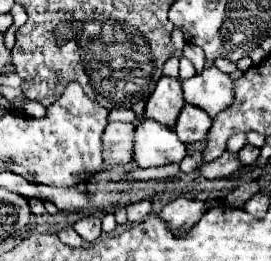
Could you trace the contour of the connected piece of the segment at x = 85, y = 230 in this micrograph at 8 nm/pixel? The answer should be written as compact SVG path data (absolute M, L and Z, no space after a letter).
M84 216L74 224L74 230L86 240L86 242L94 242L96 238L100 238L102 228L100 228L102 218L100 216Z

